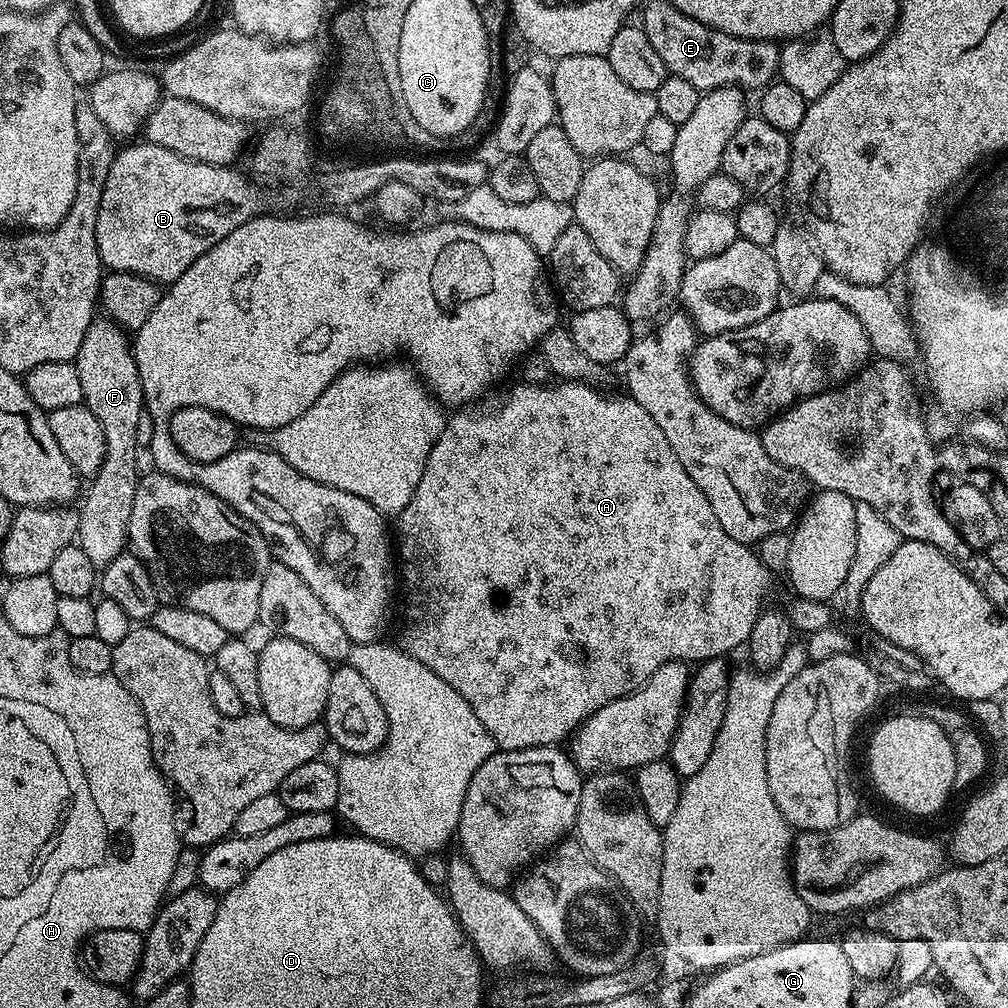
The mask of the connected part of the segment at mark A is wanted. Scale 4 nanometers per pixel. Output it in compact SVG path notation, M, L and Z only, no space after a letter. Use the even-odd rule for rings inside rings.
M566 380L563 382L549 382L546 384L526 384L516 382L516 385L505 394L500 400L497 408L476 408L480 406L468 406L463 410L447 417L444 432L434 442L430 454L424 463L422 478L418 478L418 486L406 502L406 506L395 517L394 540L400 543L400 580L404 583L404 600L408 605L404 608L404 629L400 632L399 647L422 662L423 666L429 667L442 681L452 686L470 704L470 708L477 715L482 726L489 731L494 738L497 749L505 752L517 752L523 748L546 748L549 746L560 746L565 743L575 733L576 729L589 720L602 706L614 702L618 698L628 696L632 692L637 692L642 688L646 681L666 662L671 660L682 660L685 662L703 662L727 657L727 652L732 652L736 647L747 645L750 634L754 630L754 622L758 619L762 609L765 607L764 599L768 596L768 579L770 573L766 566L762 566L759 555L749 545L738 542L722 530L722 522L714 518L714 510L710 507L710 502L706 502L706 494L698 490L694 478L686 474L682 462L678 462L678 454L670 450L670 442L666 442L666 434L662 434L662 429L658 422L638 402L634 402L632 397L627 394L621 396L607 396L604 390L590 384L581 384L578 380Z

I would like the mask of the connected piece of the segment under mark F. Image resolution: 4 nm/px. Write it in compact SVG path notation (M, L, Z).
M111 318L93 319L92 325L86 330L86 338L82 338L82 346L78 350L74 361L78 370L78 378L82 381L82 394L84 395L84 407L98 418L98 426L104 431L104 461L100 463L100 469L91 477L88 493L84 496L84 505L78 508L80 521L76 531L78 543L90 557L90 562L98 570L103 570L107 564L114 562L126 550L128 544L128 527L130 526L130 506L134 506L134 490L138 479L136 472L136 453L138 447L135 442L135 432L138 430L138 422L145 415L144 395L142 394L142 382L138 378L138 366L132 353L130 336Z

